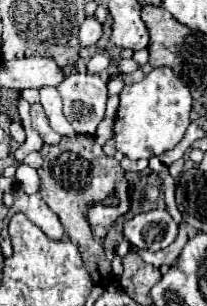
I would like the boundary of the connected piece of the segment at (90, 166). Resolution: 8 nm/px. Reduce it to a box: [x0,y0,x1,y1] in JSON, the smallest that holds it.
[39,136,127,286]

